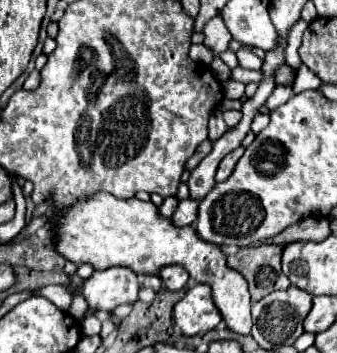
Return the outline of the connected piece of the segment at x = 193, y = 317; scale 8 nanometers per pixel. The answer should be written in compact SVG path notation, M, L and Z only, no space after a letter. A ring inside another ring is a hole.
M195 285L173 309L173 321L183 335L199 335L215 329L221 321L221 313L213 303L209 285Z

